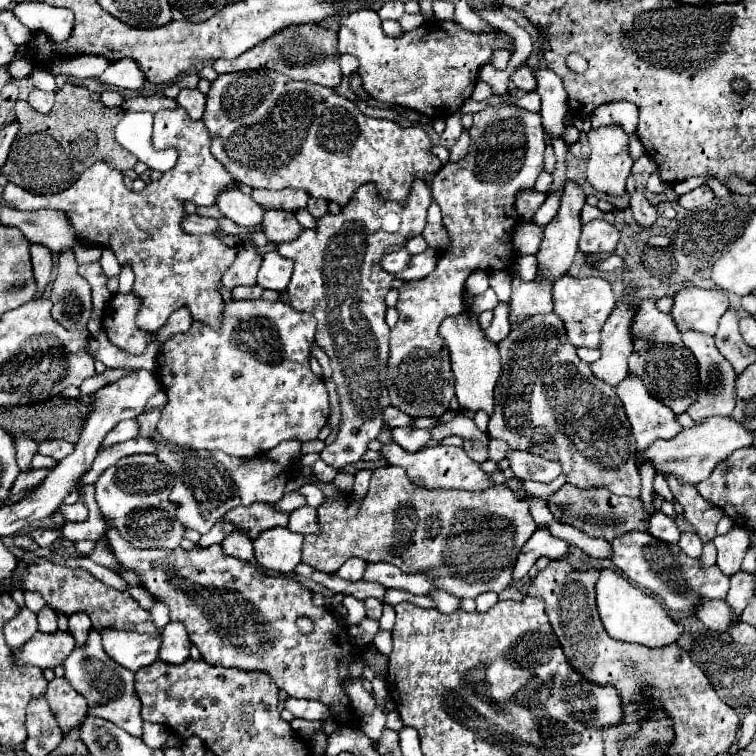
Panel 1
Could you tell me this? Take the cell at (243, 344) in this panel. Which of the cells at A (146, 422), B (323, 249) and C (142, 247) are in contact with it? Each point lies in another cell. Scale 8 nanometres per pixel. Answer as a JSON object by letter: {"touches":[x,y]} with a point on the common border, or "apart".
{"A":{"touches":[159,418]},"B":{"touches":[310,314]},"C":{"touches":[209,326]}}

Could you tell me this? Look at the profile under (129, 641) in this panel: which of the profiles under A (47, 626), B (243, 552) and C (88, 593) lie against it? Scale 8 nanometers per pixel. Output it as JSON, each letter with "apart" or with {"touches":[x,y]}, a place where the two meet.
{"A":"apart","B":"apart","C":{"touches":[128,630]}}

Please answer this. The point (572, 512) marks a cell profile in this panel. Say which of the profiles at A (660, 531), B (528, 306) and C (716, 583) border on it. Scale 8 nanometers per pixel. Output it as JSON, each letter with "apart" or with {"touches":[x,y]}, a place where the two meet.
{"A":{"touches":[648,522]},"B":"apart","C":{"touches":[628,532]}}

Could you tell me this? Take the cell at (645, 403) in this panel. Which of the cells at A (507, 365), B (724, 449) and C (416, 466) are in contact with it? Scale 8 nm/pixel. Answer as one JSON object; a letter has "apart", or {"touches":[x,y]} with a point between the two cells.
{"A":{"touches":[626,418]},"B":{"touches":[660,438]},"C":"apart"}

